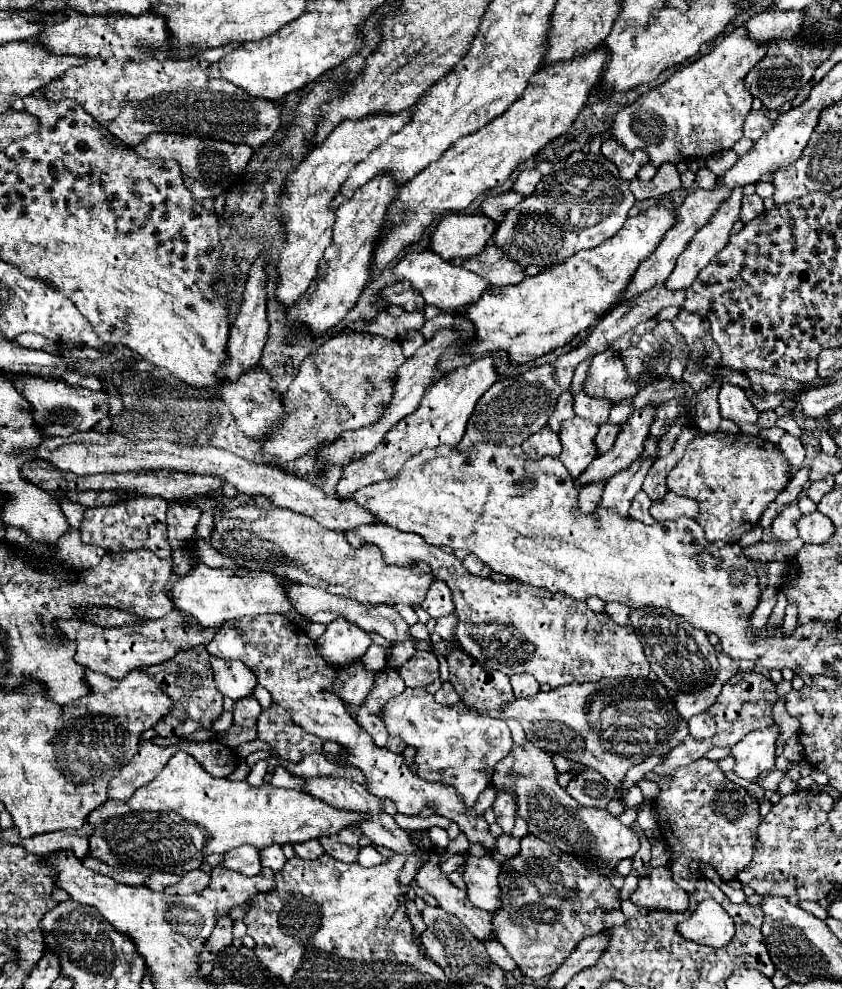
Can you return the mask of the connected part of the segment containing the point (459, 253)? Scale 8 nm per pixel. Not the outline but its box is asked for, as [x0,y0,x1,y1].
[430,213,496,261]

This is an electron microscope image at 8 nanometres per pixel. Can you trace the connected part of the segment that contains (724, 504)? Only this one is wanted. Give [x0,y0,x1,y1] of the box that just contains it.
[666,433,790,543]

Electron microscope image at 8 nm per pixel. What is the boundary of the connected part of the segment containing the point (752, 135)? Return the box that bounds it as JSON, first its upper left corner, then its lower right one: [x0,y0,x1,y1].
[742,109,774,141]

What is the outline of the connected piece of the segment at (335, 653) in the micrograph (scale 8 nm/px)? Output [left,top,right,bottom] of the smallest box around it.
[316,619,372,665]

